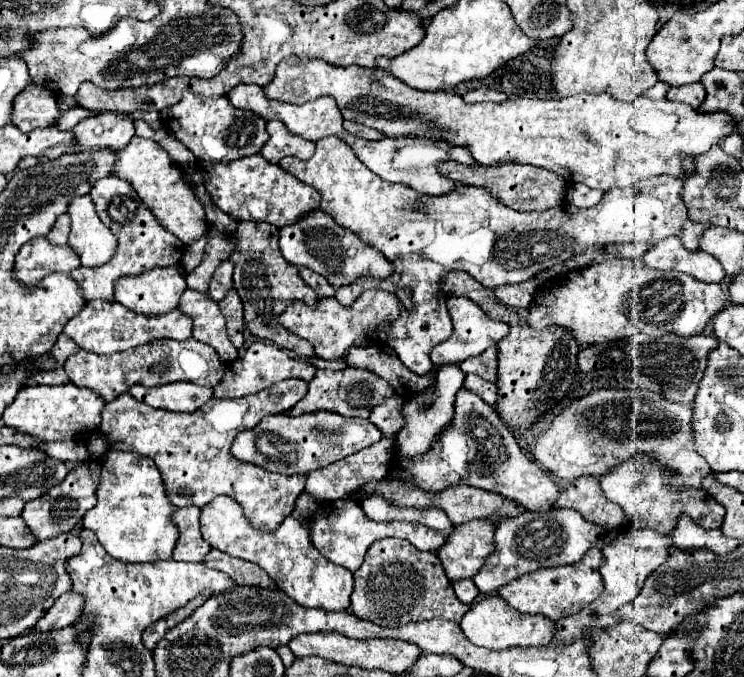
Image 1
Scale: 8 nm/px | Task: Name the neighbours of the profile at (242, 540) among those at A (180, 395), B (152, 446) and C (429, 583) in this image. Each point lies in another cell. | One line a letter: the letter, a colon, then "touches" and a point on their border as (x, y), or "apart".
A: apart
B: touches (245, 514)
C: touches (352, 589)

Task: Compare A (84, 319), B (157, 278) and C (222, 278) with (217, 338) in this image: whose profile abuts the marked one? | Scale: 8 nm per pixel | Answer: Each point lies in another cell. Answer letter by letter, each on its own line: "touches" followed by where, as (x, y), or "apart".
A: touches (189, 317)
B: touches (179, 298)
C: touches (211, 298)

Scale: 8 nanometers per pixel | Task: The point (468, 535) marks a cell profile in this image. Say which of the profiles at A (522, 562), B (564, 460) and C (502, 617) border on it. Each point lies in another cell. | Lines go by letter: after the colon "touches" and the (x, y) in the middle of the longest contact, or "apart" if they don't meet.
A: touches (489, 554)
B: apart
C: apart

